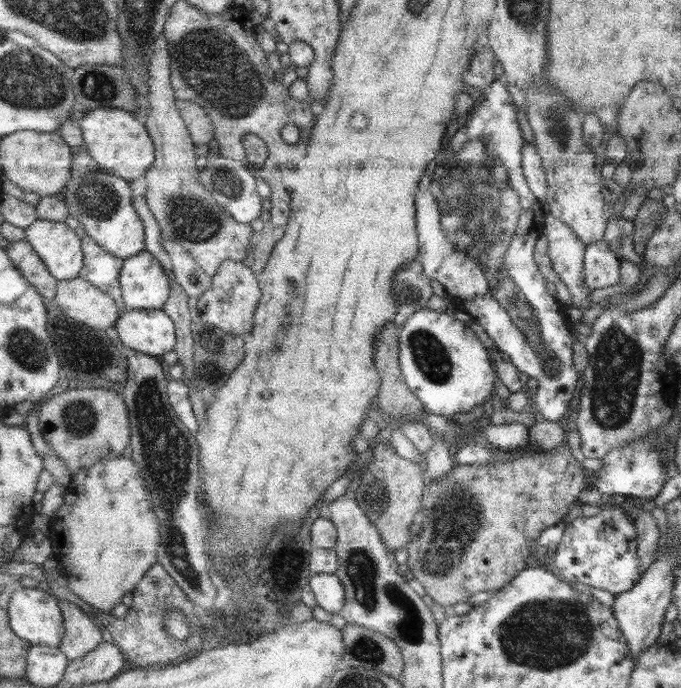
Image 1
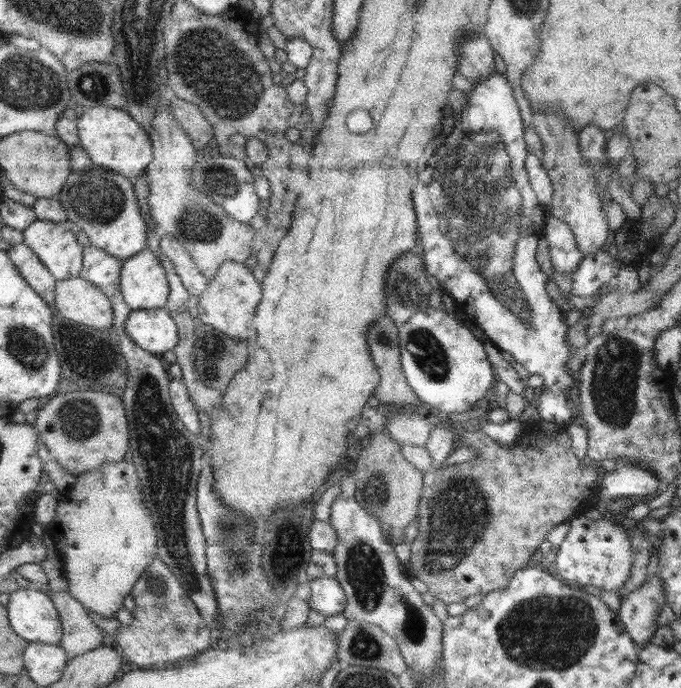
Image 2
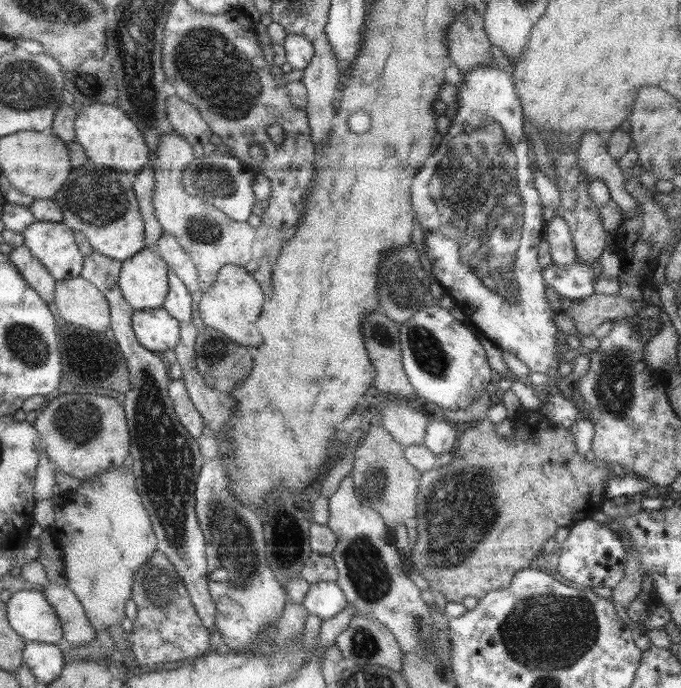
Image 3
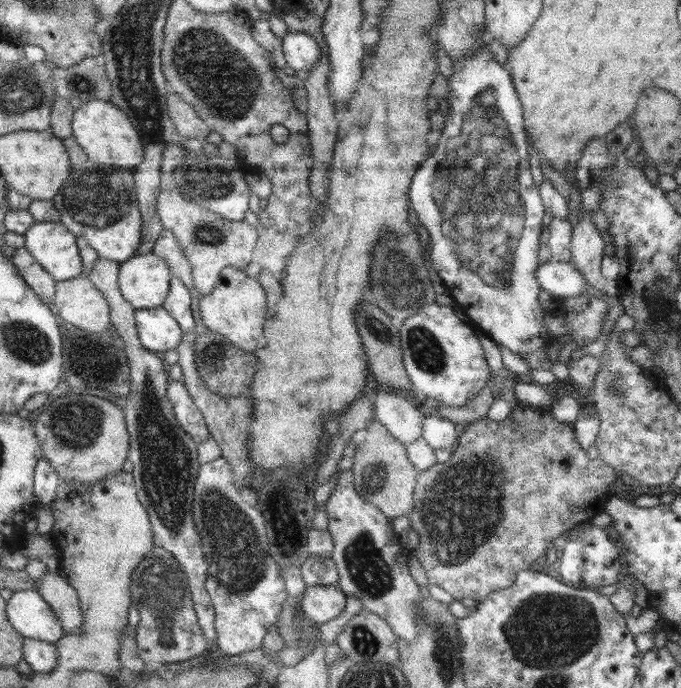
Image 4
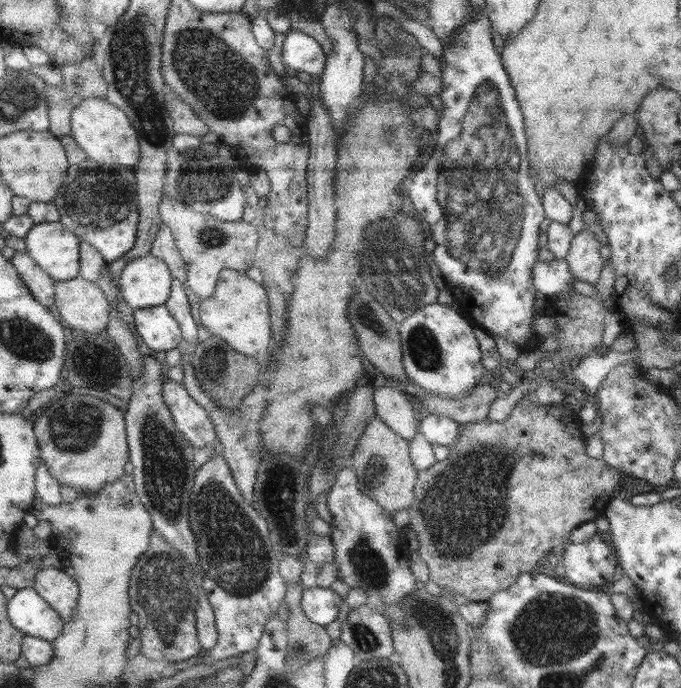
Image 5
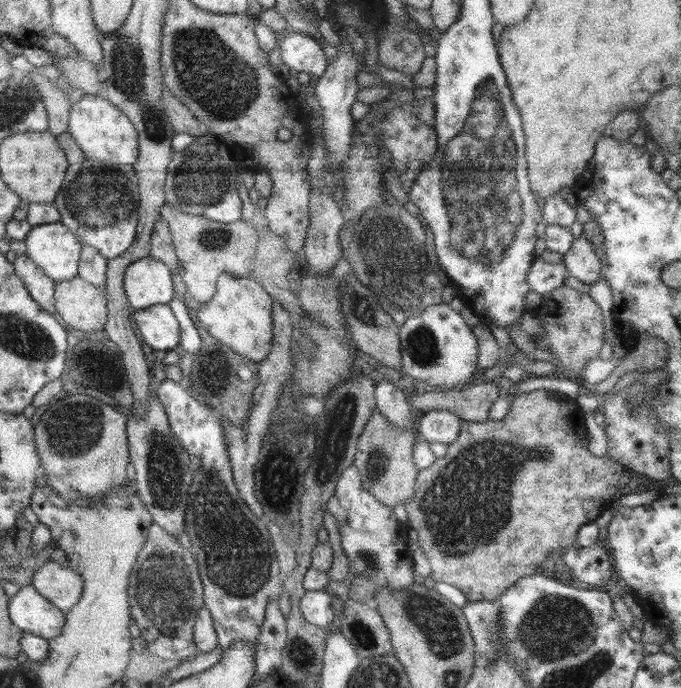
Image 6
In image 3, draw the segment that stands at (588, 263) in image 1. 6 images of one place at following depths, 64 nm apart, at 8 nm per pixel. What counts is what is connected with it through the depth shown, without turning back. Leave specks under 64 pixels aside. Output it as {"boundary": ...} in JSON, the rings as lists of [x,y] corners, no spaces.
{"boundary":[[[599,259],[589,266],[574,262],[567,266],[556,266],[551,262],[541,269],[545,285],[563,298],[580,299],[593,293],[593,275],[601,275]]]}

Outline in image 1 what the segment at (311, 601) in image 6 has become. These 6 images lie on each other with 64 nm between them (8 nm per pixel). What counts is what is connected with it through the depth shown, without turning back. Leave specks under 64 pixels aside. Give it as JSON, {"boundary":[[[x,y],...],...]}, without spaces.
{"boundary":[[[333,574],[313,575],[310,586],[319,607],[332,615],[340,615],[346,607],[346,589],[339,577]]]}

